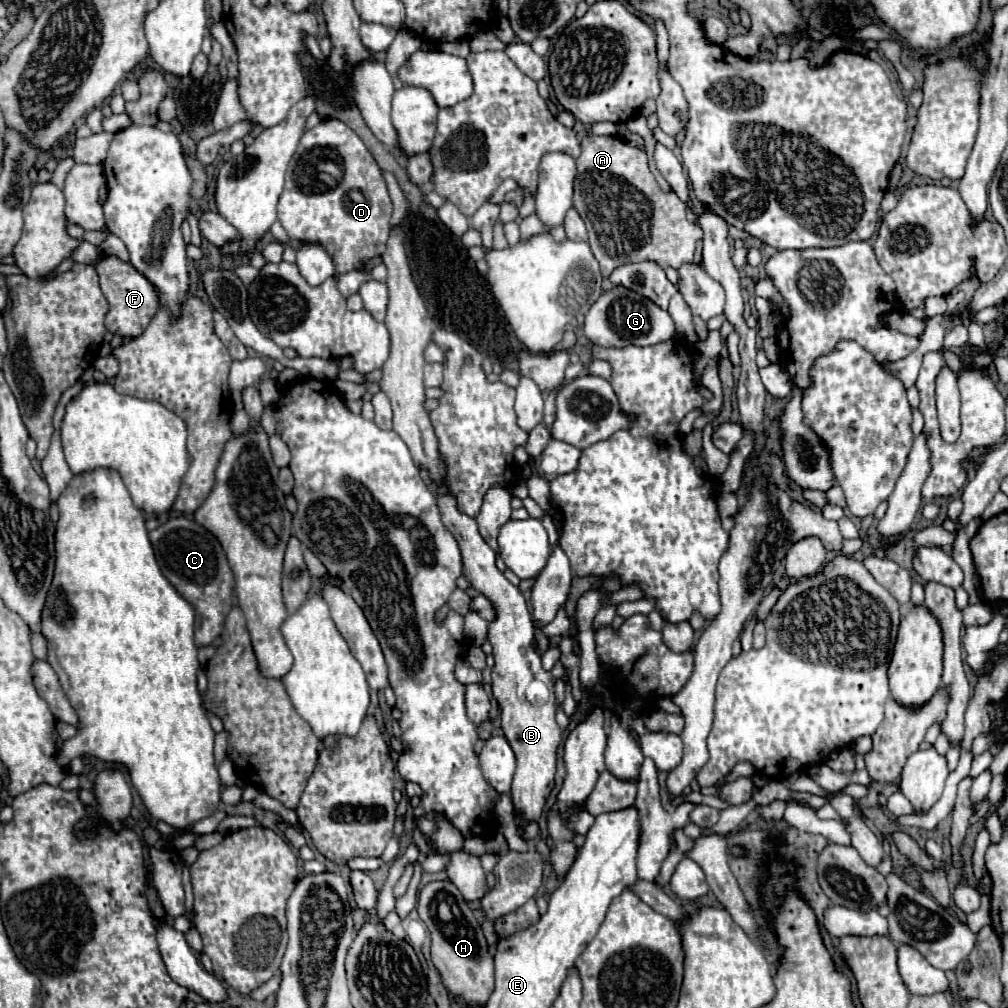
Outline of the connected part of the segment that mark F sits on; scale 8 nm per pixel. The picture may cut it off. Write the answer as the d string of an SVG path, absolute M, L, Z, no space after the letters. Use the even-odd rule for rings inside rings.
M104 256L94 266L100 278L102 294L110 304L106 314L106 328L112 334L120 334L124 338L140 336L160 308L160 292L130 262L120 262L120 258L116 256Z

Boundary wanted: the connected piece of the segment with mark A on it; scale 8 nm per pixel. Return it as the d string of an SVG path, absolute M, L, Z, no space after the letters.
M594 134L582 138L580 146L582 154L578 158L578 174L574 180L574 208L578 210L580 218L584 218L588 230L588 244L600 264L602 276L608 278L616 266L640 260L656 260L662 268L678 268L680 264L690 262L696 242L702 238L702 230L698 224L686 218L688 204L684 204L674 192L664 192L660 190L660 186L656 186L656 178L648 168L644 148L628 146L616 136Z

